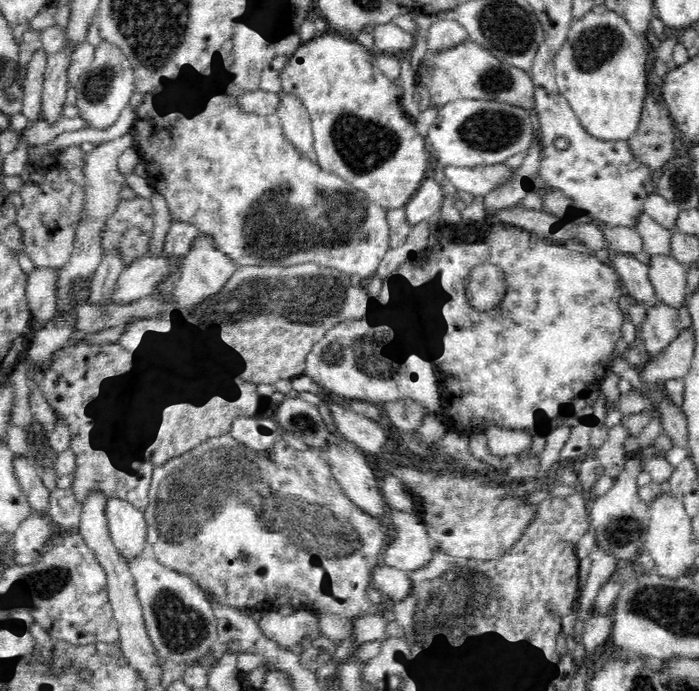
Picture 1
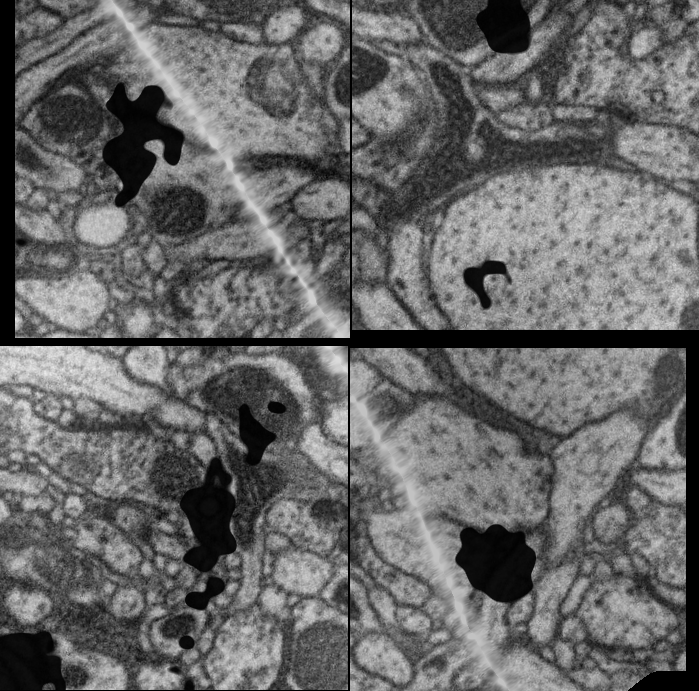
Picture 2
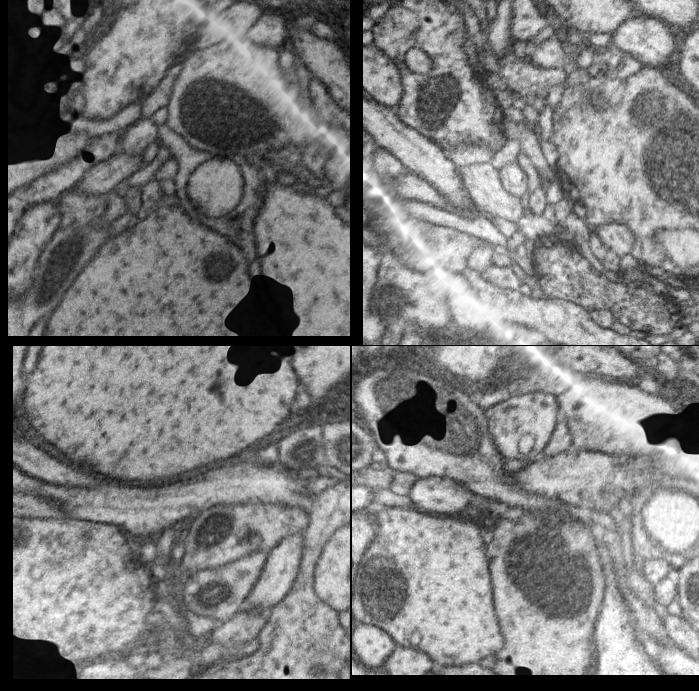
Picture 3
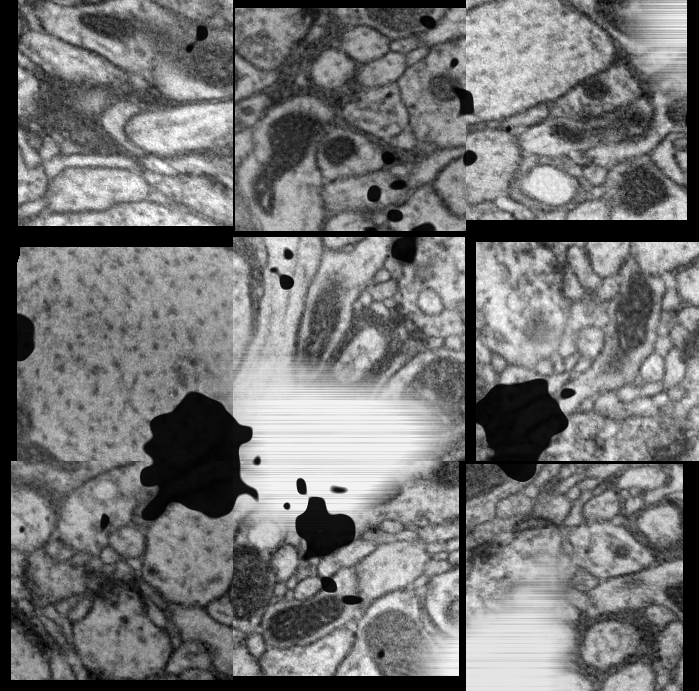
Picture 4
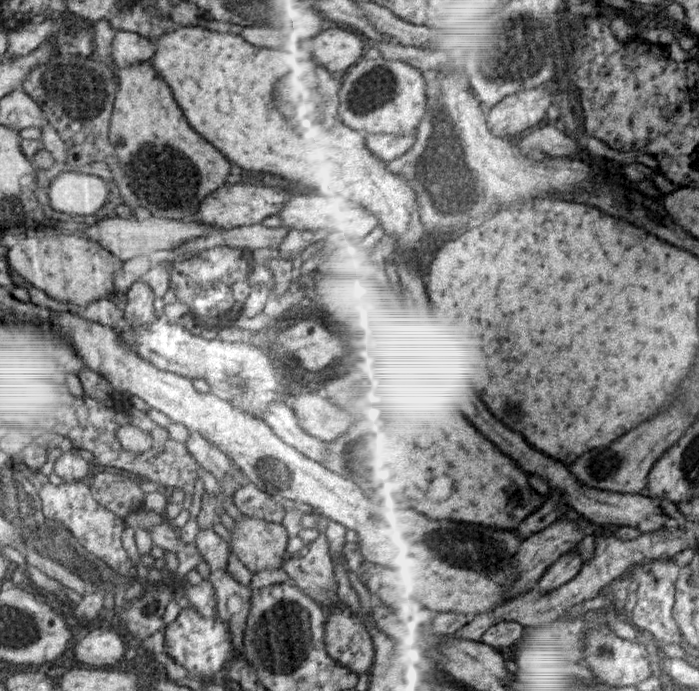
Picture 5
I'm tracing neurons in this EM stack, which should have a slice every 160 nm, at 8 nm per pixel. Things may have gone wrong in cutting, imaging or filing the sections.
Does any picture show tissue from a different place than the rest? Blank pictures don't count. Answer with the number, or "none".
1

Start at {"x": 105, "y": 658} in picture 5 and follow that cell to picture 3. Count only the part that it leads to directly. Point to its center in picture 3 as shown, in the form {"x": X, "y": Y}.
{"x": 643, "y": 36}

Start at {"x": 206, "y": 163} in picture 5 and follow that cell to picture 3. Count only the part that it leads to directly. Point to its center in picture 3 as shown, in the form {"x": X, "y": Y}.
{"x": 547, "y": 580}

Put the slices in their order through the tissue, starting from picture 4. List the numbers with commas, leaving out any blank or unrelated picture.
4, 2, 5, 3

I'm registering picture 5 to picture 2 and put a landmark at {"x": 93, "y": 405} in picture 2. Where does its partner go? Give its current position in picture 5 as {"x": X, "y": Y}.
{"x": 86, "y": 371}

